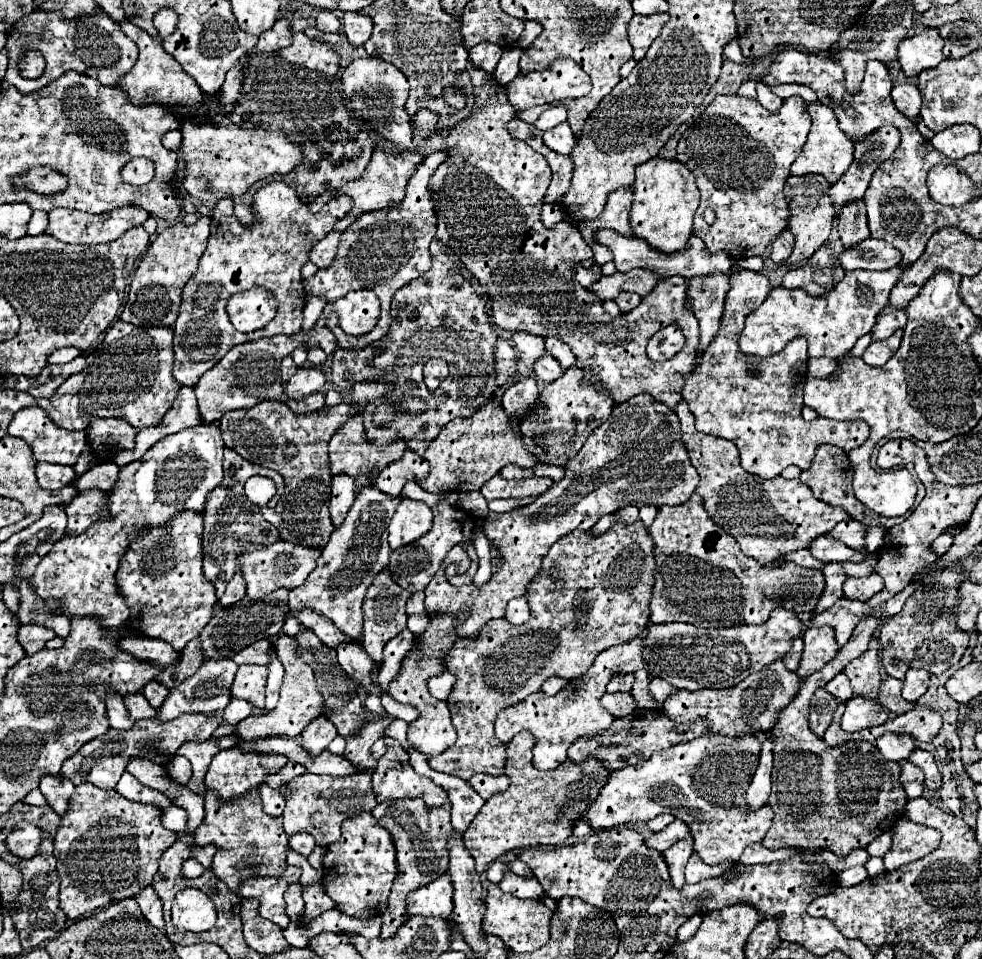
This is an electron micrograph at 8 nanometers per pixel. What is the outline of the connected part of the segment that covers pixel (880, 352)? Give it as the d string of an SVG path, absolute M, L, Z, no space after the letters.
M895 331L889 339L885 339L885 341L873 341L869 347L867 347L867 351L865 351L865 355L863 355L863 361L867 363L867 365L871 365L871 367L879 367L879 365L885 365L891 357L893 357L893 353L899 349L899 345L901 345L901 335L903 335L903 331Z

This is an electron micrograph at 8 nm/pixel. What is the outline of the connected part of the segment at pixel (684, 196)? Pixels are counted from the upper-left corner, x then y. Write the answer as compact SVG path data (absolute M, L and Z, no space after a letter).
M649 159L637 167L633 185L631 229L633 235L647 241L651 249L675 253L683 249L693 233L693 217L699 207L699 191L687 165L667 159Z

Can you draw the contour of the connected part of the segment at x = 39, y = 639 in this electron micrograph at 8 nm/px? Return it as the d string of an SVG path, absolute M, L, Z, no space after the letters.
M23 625L19 629L19 635L17 635L17 639L23 645L27 655L41 651L45 647L45 643L53 637L55 637L55 631L43 627L43 625Z

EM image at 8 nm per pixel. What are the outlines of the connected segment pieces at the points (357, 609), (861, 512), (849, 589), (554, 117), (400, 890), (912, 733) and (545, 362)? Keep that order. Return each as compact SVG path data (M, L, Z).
M365 487L355 499L345 523L331 533L329 543L317 561L315 571L307 581L289 591L289 609L299 613L301 609L317 611L335 623L351 639L361 639L361 603L375 575L389 565L391 547L387 543L387 527L399 505L399 497L381 493L375 487Z
M821 445L817 447L817 455L815 455L815 461L811 465L811 469L803 471L801 473L801 483L805 483L813 495L833 507L841 507L843 511L847 511L849 517L865 523L865 525L883 525L883 517L873 513L871 509L863 507L859 503L859 499L855 499L855 493L853 493L853 487L851 487L851 475L845 473L845 451L839 449L839 447L833 447L833 445Z
M871 573L867 577L849 577L843 585L845 597L855 601L869 601L875 593L883 589L883 579L877 573Z
M555 105L555 107L549 107L533 125L539 129L539 131L547 131L547 129L553 129L557 127L559 123L563 123L567 119L567 109L563 105Z
M399 799L399 801L385 801L385 803L379 803L371 815L377 819L377 823L381 827L385 827L391 837L393 837L393 843L395 843L395 849L397 849L397 877L393 881L393 889L391 889L391 895L389 895L389 905L385 909L385 913L381 915L383 919L383 927L381 927L381 939L389 939L389 937L395 937L395 931L397 927L401 927L405 921L407 921L407 895L431 881L435 881L439 875L443 875L449 867L449 849L445 847L447 845L447 837L451 835L453 827L451 827L451 803L443 803L439 807L427 807L423 799Z
M919 705L913 711L909 711L905 715L899 715L893 721L881 725L877 735L873 731L865 733L867 735L865 739L871 741L871 739L875 739L883 733L899 733L899 735L909 735L909 737L913 737L921 743L929 743L937 735L939 727L941 727L941 715L933 709L927 709L925 705Z
M545 351L545 355L539 357L539 361L535 361L533 371L535 371L535 377L541 379L543 383L551 383L563 375L563 369L559 367L557 359L547 351Z

